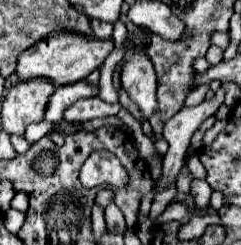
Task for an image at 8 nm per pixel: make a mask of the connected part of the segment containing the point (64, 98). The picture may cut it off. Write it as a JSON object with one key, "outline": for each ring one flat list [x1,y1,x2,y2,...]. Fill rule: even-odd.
{"outline":[[73,82,67,86,57,86,55,92,51,94,51,100,45,110,45,122,59,122,63,120,63,112,77,102,79,98,89,98,97,96,97,86,89,86,85,82]]}

